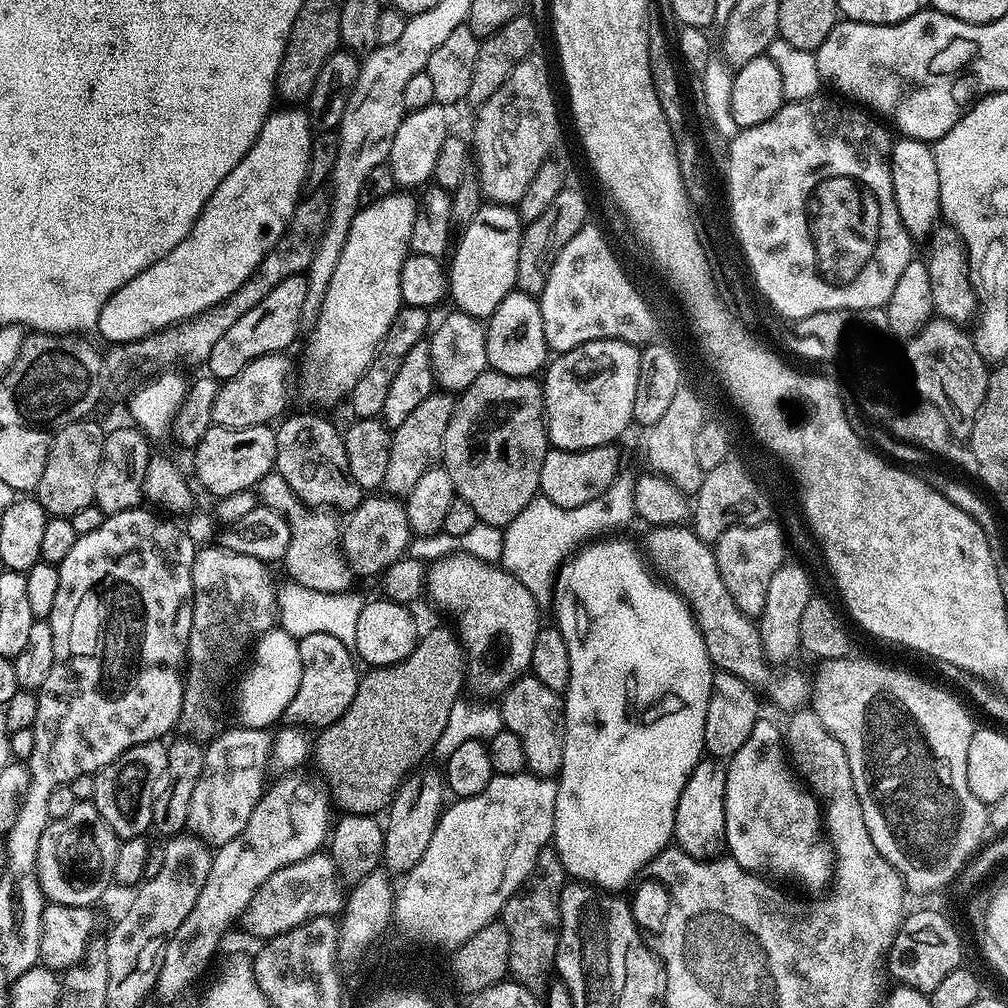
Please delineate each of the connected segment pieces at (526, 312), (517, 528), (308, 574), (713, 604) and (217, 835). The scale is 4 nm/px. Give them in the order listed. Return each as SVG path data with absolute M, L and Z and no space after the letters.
M519 290L506 294L506 298L498 302L498 310L487 317L484 333L486 358L491 371L511 376L535 377L549 363L550 349L546 333L542 330L542 310L539 299L535 296Z
M620 487L608 488L598 498L573 508L554 506L554 502L547 500L543 494L537 495L535 500L531 500L524 507L522 514L518 514L518 518L514 518L514 522L510 522L508 527L503 529L504 545L499 563L511 576L518 578L518 582L522 582L522 586L526 586L526 590L530 590L530 594L535 598L537 604L547 606L547 604L553 603L557 573L564 567L569 557L609 534L619 533L616 532L619 528L626 527L631 520L634 520L636 511L631 487Z
M274 470L260 479L254 491L263 507L274 510L290 526L290 546L282 561L282 567L288 571L287 579L319 592L349 591L353 587L354 573L342 553L342 532L338 524L336 528L337 517L331 511L303 504Z
M661 524L647 529L648 537L644 540L643 551L648 551L647 559L652 559L651 567L681 596L696 617L696 628L702 634L702 642L706 642L706 654L712 659L713 665L721 672L729 672L742 678L753 688L760 690L768 680L770 665L764 658L764 647L760 637L760 629L754 623L753 617L745 614L730 598L730 590L726 590L726 582L722 582L722 574L716 565L716 553L703 540L696 537L691 527L678 524Z
M243 726L225 727L224 731L220 735L216 736L212 740L207 741L204 748L204 769L202 774L198 778L198 786L194 786L194 795L190 797L190 814L188 815L187 831L192 836L203 841L205 844L211 846L213 849L218 849L226 842L230 842L234 838L238 838L238 834L242 834L242 830L246 830L246 822L250 822L250 814L254 810L254 806L260 801L260 797L266 788L266 779L264 780L264 767L267 769L270 764L270 757L272 755L273 737L269 735L263 728L245 728Z

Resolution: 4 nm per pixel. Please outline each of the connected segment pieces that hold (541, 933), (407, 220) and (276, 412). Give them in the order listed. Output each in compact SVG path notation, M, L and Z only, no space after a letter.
M555 847L544 848L538 854L535 870L508 899L502 913L504 929L510 934L508 970L511 979L537 994L549 987L554 976L560 937L560 895L565 883L566 873L560 855L556 853Z
M393 194L373 204L363 205L356 213L354 222L350 222L348 237L342 246L342 258L338 258L338 266L334 266L330 286L326 289L326 298L322 298L322 310L316 324L307 333L308 345L300 360L300 392L308 404L336 404L343 396L344 399L351 397L358 378L362 378L366 366L370 366L380 349L382 338L386 338L390 322L394 322L401 310L400 271L404 259L410 255L408 239L414 230L418 207L417 201L408 196L411 195Z
M278 352L254 358L254 362L242 367L238 375L223 381L212 405L213 423L232 429L244 429L259 424L271 425L275 416L283 417L284 407L288 404L288 358Z

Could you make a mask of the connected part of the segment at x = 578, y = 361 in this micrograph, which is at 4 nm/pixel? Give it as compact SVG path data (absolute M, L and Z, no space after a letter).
M595 340L559 353L542 376L549 445L573 452L616 444L633 423L639 365L640 348L621 340Z

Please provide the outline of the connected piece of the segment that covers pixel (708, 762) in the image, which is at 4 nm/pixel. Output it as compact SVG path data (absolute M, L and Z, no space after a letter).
M715 758L701 759L700 764L688 776L686 786L682 786L682 798L678 798L678 810L674 814L675 847L680 848L695 860L714 860L725 855L726 842L726 774L727 767Z

